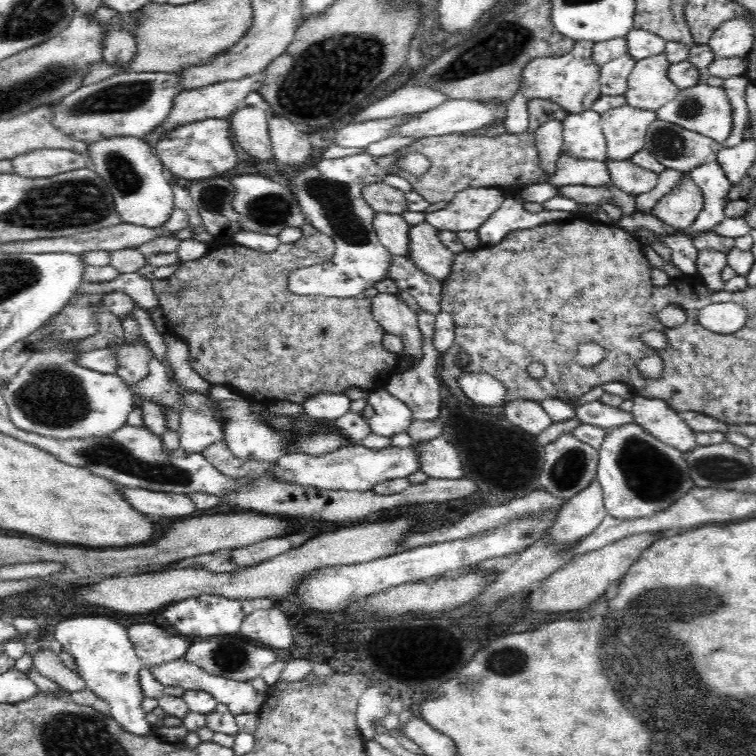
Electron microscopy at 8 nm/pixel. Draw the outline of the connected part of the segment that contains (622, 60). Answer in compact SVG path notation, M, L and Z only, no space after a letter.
M626 53L603 64L599 78L601 94L622 96L627 90L628 76L630 76L636 61L632 55Z

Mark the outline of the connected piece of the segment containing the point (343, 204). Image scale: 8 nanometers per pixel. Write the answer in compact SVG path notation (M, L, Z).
M366 153L342 158L316 159L310 166L298 171L300 172L294 176L289 188L294 192L303 214L308 219L307 222L335 241L335 254L328 262L294 270L288 278L288 288L299 295L350 298L364 292L366 288L376 286L379 280L388 278L392 254L379 242L372 224L377 213L363 198L362 190L370 184L383 182L389 171L379 166L376 157Z

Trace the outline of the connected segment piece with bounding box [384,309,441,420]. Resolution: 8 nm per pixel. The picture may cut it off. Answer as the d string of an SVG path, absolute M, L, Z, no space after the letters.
M424 311L417 314L418 326L423 336L421 361L406 372L394 372L386 382L384 387L387 391L407 404L413 414L413 420L436 420L440 414L440 378L436 373L436 364L438 364L439 353L434 347L434 321L435 316Z

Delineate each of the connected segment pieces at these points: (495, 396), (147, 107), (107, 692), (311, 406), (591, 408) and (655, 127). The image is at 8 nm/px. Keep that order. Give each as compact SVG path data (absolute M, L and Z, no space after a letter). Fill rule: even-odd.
M470 372L458 378L458 385L466 398L475 405L498 406L505 402L506 387L487 372Z
M120 72L110 78L105 78L93 85L82 86L78 90L65 96L56 106L53 112L53 125L57 126L64 134L77 138L87 145L96 142L100 138L112 138L112 136L137 136L145 138L158 128L168 116L173 105L173 100L181 90L178 73L165 72Z
M80 616L59 622L54 636L62 644L63 651L76 661L76 672L86 682L87 688L108 704L109 716L114 721L136 736L154 733L142 706L145 696L140 687L139 674L143 665L137 658L127 628L106 616Z
M322 392L316 396L310 396L302 402L304 414L311 418L334 420L340 418L350 410L351 400L345 394L330 394Z
M598 400L582 402L575 405L576 418L581 423L611 429L621 424L636 423L631 412L626 412L619 407L611 407Z
M657 118L647 128L645 148L660 161L660 164L665 169L673 169L685 173L686 171L692 171L695 167L706 164L706 162L716 161L722 144L718 144L713 138L708 138L693 130L686 130L681 126Z

